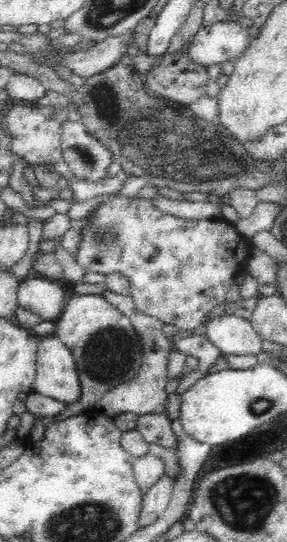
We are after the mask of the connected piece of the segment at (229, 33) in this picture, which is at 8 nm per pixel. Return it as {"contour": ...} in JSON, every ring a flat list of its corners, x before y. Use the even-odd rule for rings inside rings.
{"contour":[[218,21,201,26,190,38,190,59,205,67,210,64,236,60,248,48,252,37,247,28,236,21]]}

